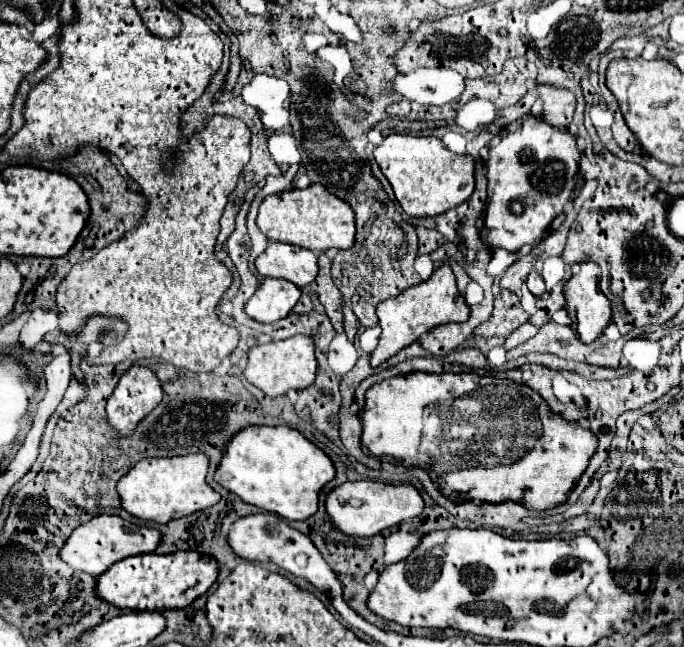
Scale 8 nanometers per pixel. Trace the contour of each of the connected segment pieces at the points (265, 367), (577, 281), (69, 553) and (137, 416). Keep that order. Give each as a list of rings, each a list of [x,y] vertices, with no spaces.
[[[292,336],[280,342],[270,342],[262,346],[254,346],[248,352],[248,366],[244,370],[244,378],[260,388],[268,396],[284,396],[288,390],[304,390],[314,384],[316,378],[316,356],[314,356],[314,340],[310,336]]]
[[[586,262],[580,264],[580,272],[574,274],[564,286],[566,310],[572,318],[572,328],[586,344],[594,342],[612,322],[610,300],[602,294],[598,278],[600,266]]]
[[[102,514],[102,516],[94,516],[90,522],[78,526],[72,532],[72,536],[66,540],[64,548],[60,550],[60,558],[76,570],[84,570],[92,576],[98,576],[98,574],[104,574],[112,564],[116,564],[124,558],[154,552],[160,542],[162,542],[162,532],[156,528],[138,526],[128,520],[122,520],[120,516]]]
[[[132,366],[120,378],[114,394],[106,402],[108,424],[118,438],[128,438],[160,400],[162,388],[154,372],[144,366]]]

